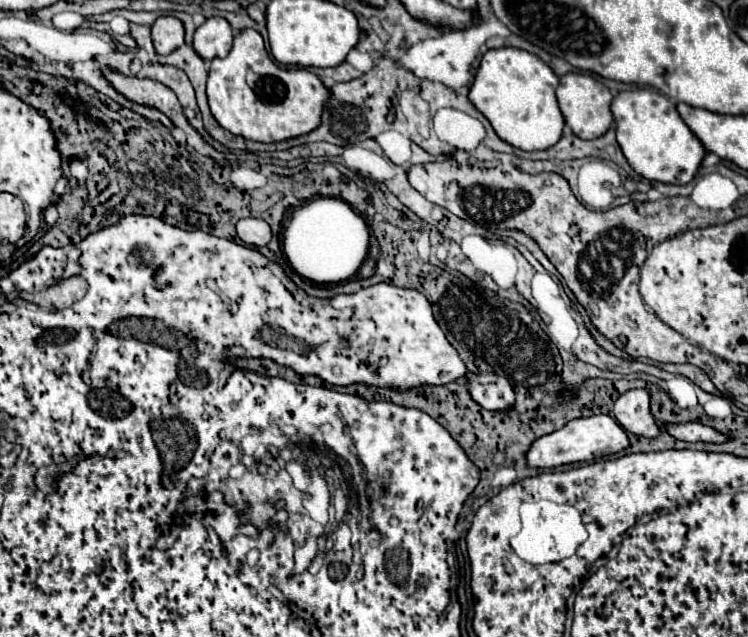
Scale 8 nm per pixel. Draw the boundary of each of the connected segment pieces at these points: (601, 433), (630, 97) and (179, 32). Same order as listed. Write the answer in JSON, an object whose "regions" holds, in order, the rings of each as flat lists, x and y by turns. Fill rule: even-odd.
{"regions":[[[594,415,594,417,572,419,562,429,558,429,554,433,548,433,546,437,540,437,538,441,534,441,530,453,526,453,526,459,528,459,530,467,552,469,552,467,558,467,558,465,594,461,596,457,608,457,608,455,620,453,620,451,624,451,628,447,630,447,628,435,616,423,614,417,610,417,610,415]],[[644,87,634,91,622,91,612,101,612,113,616,119,616,139,628,159,630,167,650,179,672,185,690,183,706,157,706,149,700,139,690,131,690,127,678,115,676,103,656,89]],[[172,15,158,17,152,25,152,41,158,53,166,55,184,45,184,25]]]}

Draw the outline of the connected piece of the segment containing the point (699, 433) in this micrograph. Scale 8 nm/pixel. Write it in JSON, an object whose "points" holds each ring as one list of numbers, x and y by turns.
{"points":[[684,423,684,425,670,425,666,427,666,431,670,435,674,435,676,439,682,441,714,441,714,443,722,443,726,441,726,435,718,433,716,429,708,427,708,425,700,425,700,423]]}

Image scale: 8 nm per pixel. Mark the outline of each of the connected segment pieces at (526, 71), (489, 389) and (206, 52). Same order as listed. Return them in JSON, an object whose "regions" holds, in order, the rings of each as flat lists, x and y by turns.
{"regions":[[[516,47,490,49,480,61,470,87,470,101,488,117,498,137,512,147,522,151,548,149,560,141,564,129,564,115,556,99,558,81,558,75,538,55]],[[485,372,466,379,472,391,472,399,480,407,500,413,508,413,514,407,514,389,504,377,498,377,494,372]],[[210,17,194,33,194,51,202,59,226,57,232,49,232,27,224,17]]]}

